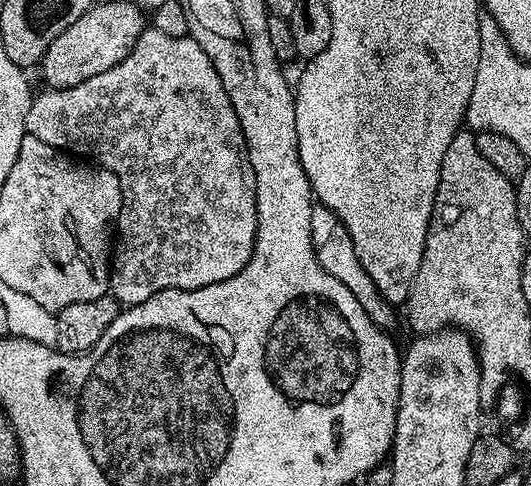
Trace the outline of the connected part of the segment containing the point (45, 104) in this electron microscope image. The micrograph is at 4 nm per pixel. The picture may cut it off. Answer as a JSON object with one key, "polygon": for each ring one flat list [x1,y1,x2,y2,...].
{"polygon":[[145,28,139,35,135,47,127,57,119,62,111,71,103,71,103,75,95,75,75,87,66,89,46,88,45,93,38,92,34,96,25,120,26,134,42,143,85,159,92,159,101,168,111,171,119,179,121,188,121,210,115,226,115,240,111,245,111,272,109,275,109,293,118,306,138,305,151,295,164,289,198,289,211,283,223,283,223,279,231,279,243,271,243,267,251,259,251,251,255,247,257,234,257,200,255,199,255,175,251,171,251,163,245,155,245,140,239,127,239,119,235,115,235,107,231,107,231,99,227,91,223,91,223,83,203,47,192,37,176,37,163,35,163,31]]}

